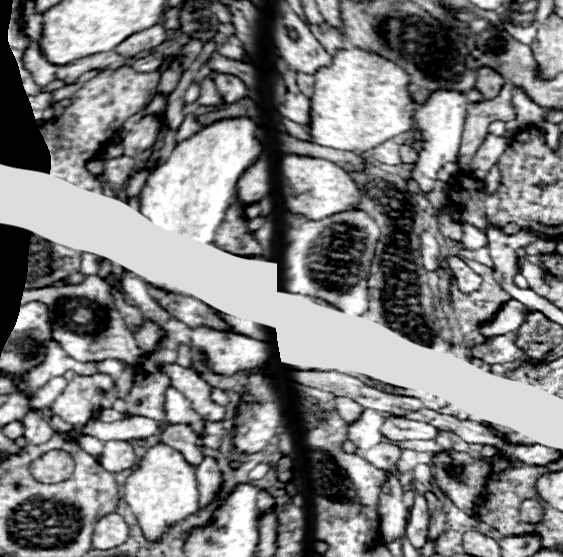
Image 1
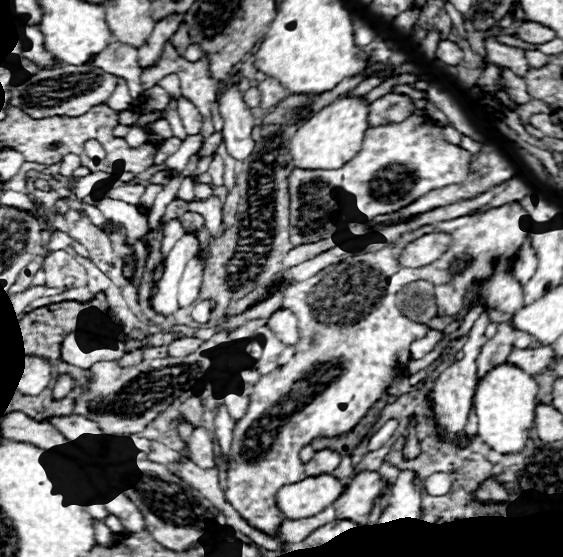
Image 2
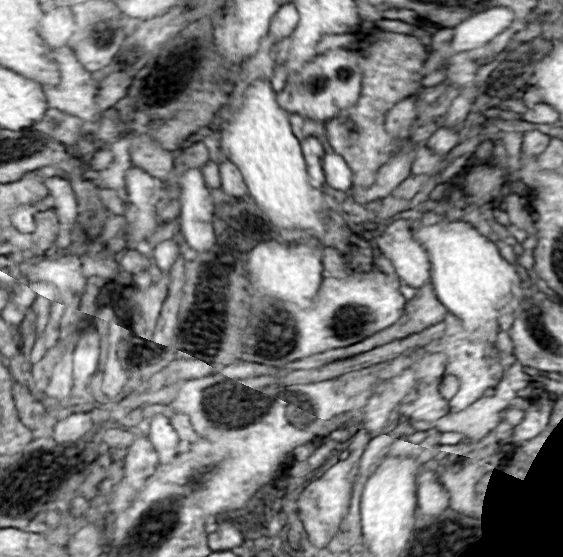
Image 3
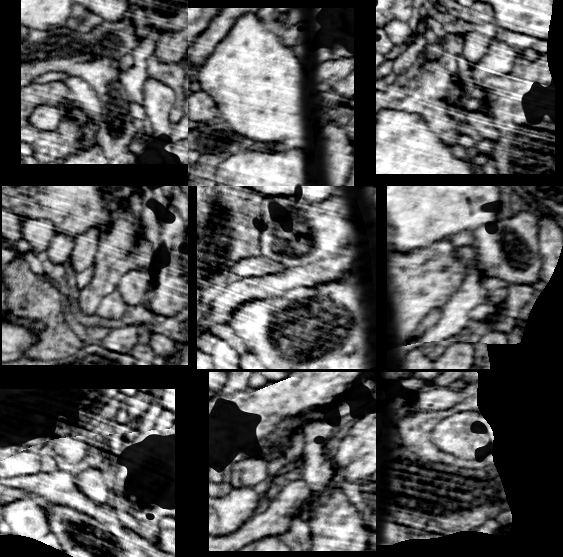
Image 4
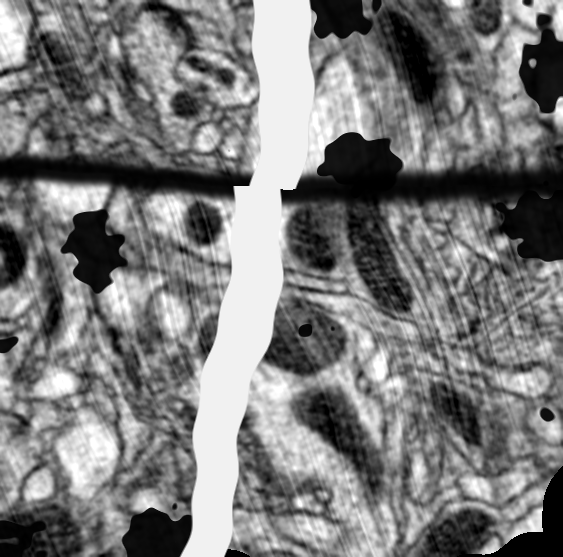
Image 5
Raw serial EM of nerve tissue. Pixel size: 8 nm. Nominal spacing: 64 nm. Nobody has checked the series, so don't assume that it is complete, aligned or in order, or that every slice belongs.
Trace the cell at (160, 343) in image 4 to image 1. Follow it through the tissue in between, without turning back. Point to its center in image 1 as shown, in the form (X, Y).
(383, 457)

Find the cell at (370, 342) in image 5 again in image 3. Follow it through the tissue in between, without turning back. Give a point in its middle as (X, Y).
(180, 422)

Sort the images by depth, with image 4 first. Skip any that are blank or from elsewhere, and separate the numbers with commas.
4, 3, 2, 5, 1

